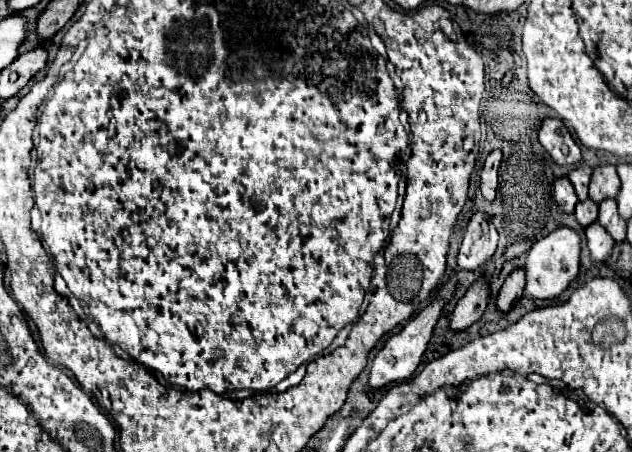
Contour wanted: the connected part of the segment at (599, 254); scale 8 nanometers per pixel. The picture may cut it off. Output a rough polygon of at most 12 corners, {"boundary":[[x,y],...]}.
{"boundary":[[599,221],[587,225],[589,251],[595,261],[611,255],[615,241]]}

